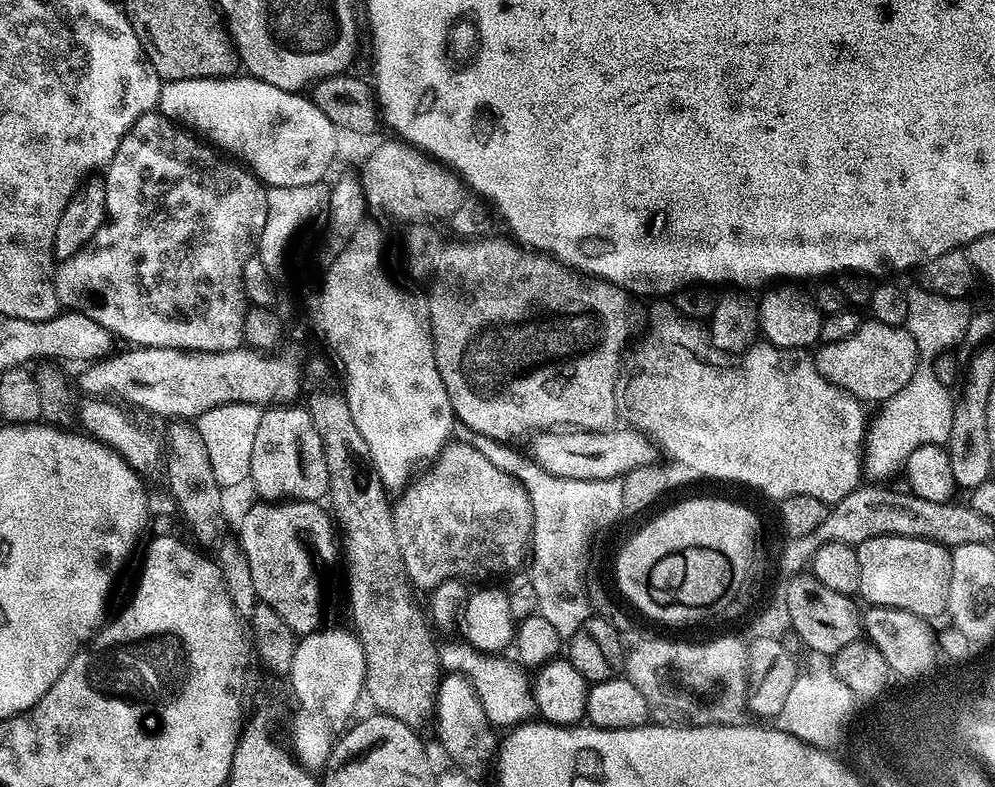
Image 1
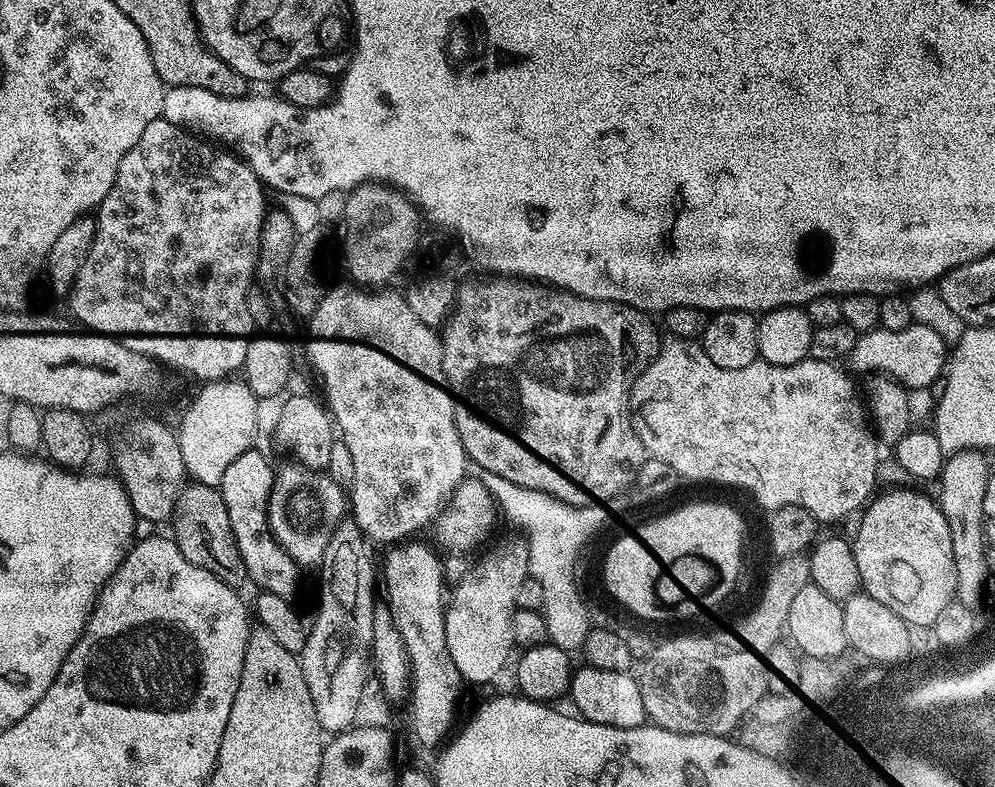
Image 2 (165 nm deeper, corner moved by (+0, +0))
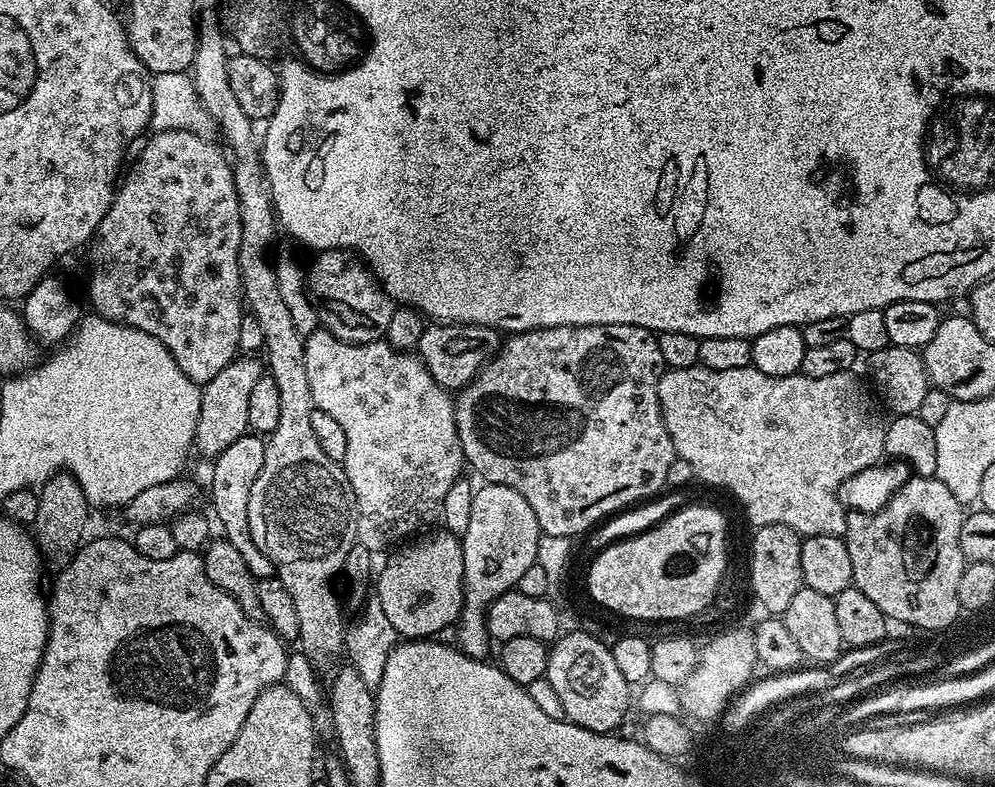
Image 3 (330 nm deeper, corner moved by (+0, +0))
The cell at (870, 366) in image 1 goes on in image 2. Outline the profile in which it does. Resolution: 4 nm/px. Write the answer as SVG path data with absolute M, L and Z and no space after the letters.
M913 322L906 326L906 330L886 330L878 327L873 332L857 335L850 364L864 372L863 374L880 373L890 376L909 390L928 390L945 375L949 357L949 345L938 330Z

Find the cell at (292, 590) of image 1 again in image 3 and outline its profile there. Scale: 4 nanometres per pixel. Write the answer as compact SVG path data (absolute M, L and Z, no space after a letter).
M245 434L230 442L226 450L222 450L219 456L215 457L212 468L212 508L216 511L215 523L224 527L223 539L229 540L242 554L246 566L250 566L252 575L257 578L273 575L274 569L270 558L254 546L254 538L250 534L250 518L248 507L250 506L250 486L254 486L254 478L258 478L258 470L262 470L264 461L265 441L256 434Z

